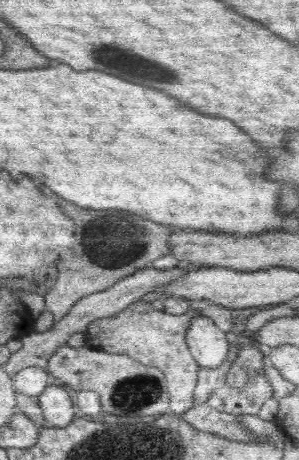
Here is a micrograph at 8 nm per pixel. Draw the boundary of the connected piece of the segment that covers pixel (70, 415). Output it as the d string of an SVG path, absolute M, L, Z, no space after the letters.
M47 386L45 391L41 395L38 395L37 398L43 412L43 417L50 423L48 425L49 428L65 427L75 419L73 401L71 400L71 396L69 396L69 391L66 391L63 386Z

